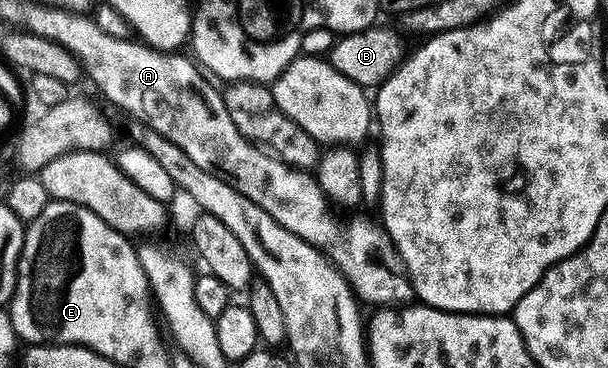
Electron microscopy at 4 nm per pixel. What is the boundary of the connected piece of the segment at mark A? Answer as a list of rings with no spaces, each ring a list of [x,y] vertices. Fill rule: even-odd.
[[[91,18],[90,22],[84,23],[84,35],[68,35],[68,45],[66,49],[76,55],[76,58],[80,60],[80,64],[83,70],[92,78],[92,83],[113,103],[116,107],[121,107],[124,111],[132,111],[132,115],[145,127],[152,127],[162,137],[168,138],[170,142],[173,142],[178,148],[182,149],[182,152],[186,153],[186,156],[190,157],[191,161],[194,161],[196,165],[200,165],[202,169],[207,173],[214,174],[224,182],[228,182],[238,193],[242,193],[243,197],[248,197],[250,201],[254,201],[255,205],[261,206],[266,213],[274,217],[278,225],[284,226],[290,231],[290,233],[296,234],[303,241],[308,242],[314,246],[344,275],[345,281],[352,287],[352,291],[361,304],[376,303],[372,305],[404,305],[413,298],[412,282],[408,280],[408,274],[406,273],[406,265],[402,261],[402,257],[398,253],[398,249],[394,245],[394,241],[384,232],[383,226],[375,218],[363,219],[362,216],[356,215],[349,223],[340,223],[340,219],[336,215],[332,215],[333,208],[330,206],[330,200],[327,195],[324,194],[324,190],[321,189],[319,181],[317,181],[315,174],[311,170],[302,167],[292,167],[291,164],[279,159],[276,155],[273,155],[271,151],[255,144],[251,139],[247,139],[242,133],[238,131],[238,125],[234,125],[234,121],[230,117],[230,113],[226,113],[226,105],[224,104],[223,94],[219,90],[215,91],[214,88],[208,84],[209,76],[205,74],[203,70],[187,54],[184,53],[169,53],[166,51],[155,51],[152,47],[149,47],[147,43],[143,41],[137,41],[132,43],[131,38],[119,39],[113,35],[107,35],[102,33],[102,29],[98,29],[95,18]]]

